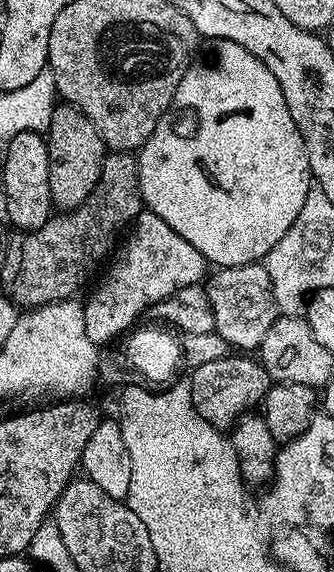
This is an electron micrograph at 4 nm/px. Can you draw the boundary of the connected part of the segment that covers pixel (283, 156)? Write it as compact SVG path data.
M217 41L213 46L216 47L212 50L212 59L209 62L197 61L188 67L186 76L182 76L182 84L178 84L178 92L174 92L174 100L170 100L170 108L166 108L162 120L158 120L158 128L154 128L150 140L146 140L146 144L140 147L138 180L143 205L162 216L162 220L166 220L166 224L170 224L170 228L174 228L174 232L178 232L178 236L186 240L186 244L194 244L205 263L212 265L213 262L213 267L223 268L260 262L265 258L274 244L278 244L278 240L282 240L282 236L290 232L290 224L298 220L298 212L302 212L302 204L306 204L306 196L314 188L314 179L302 132L298 132L298 124L294 124L290 108L286 108L286 96L282 96L282 88L278 80L274 80L274 72L270 72L270 68L266 68L262 60L258 60L238 44Z

